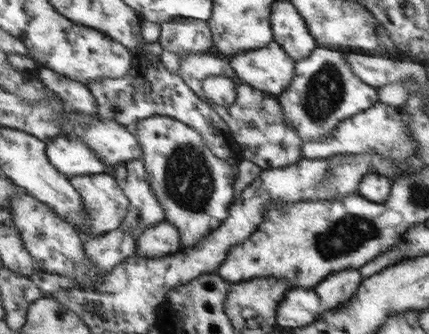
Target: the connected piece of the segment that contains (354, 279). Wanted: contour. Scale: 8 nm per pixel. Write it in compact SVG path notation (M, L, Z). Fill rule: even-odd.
M358 268L345 269L329 275L314 289L320 295L325 306L332 310L339 307L344 301L349 301L355 291L359 289L363 279Z

